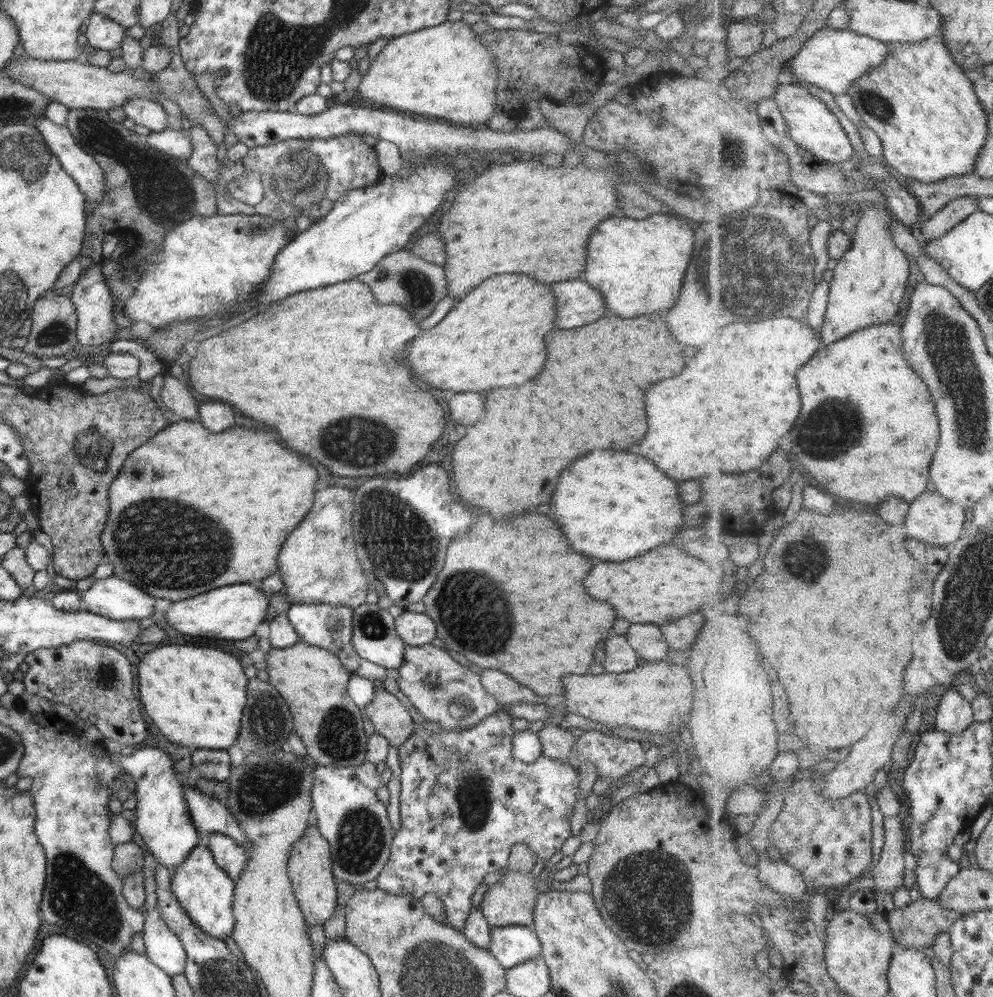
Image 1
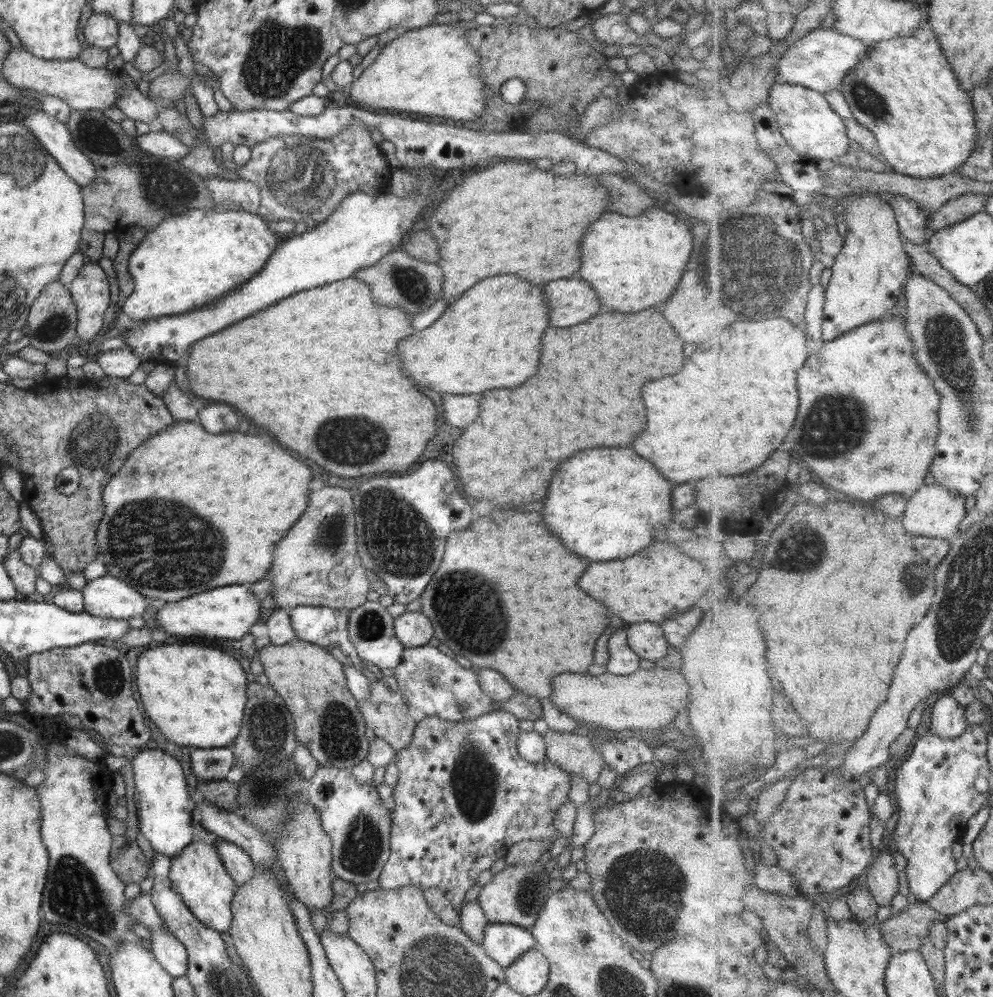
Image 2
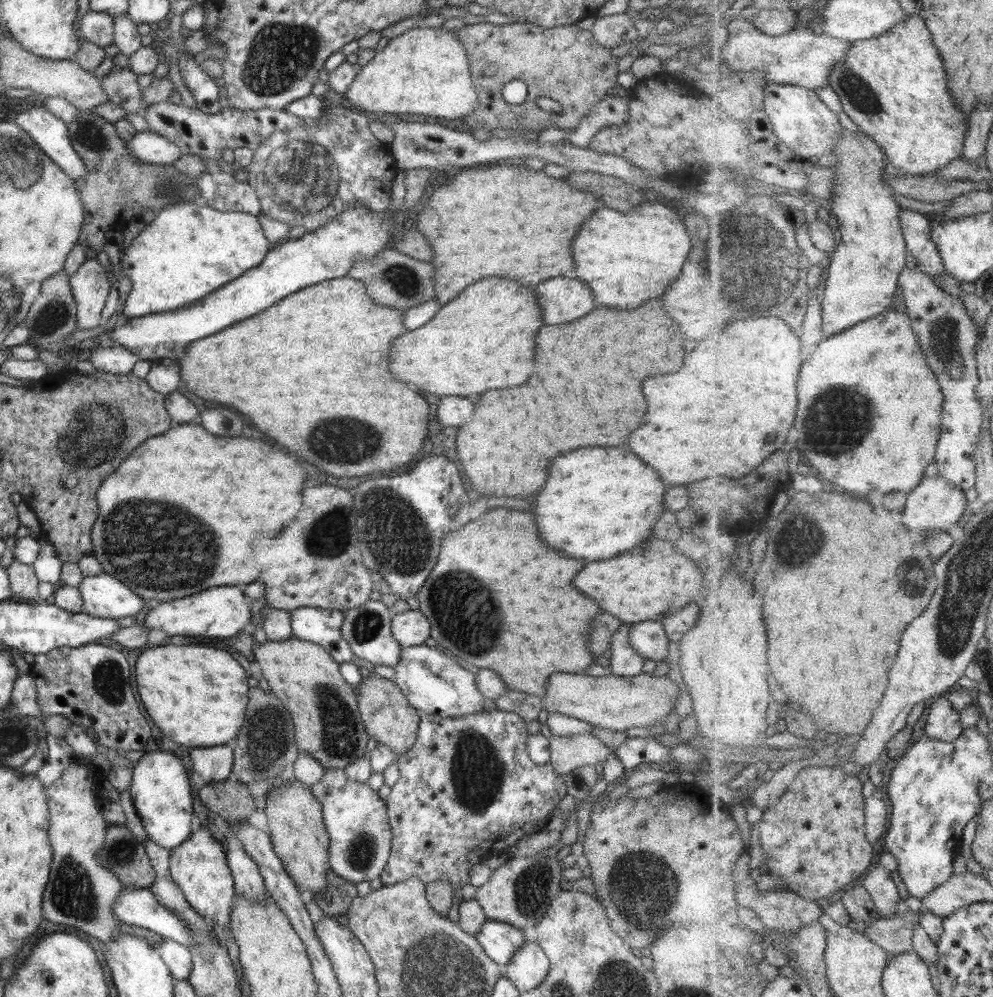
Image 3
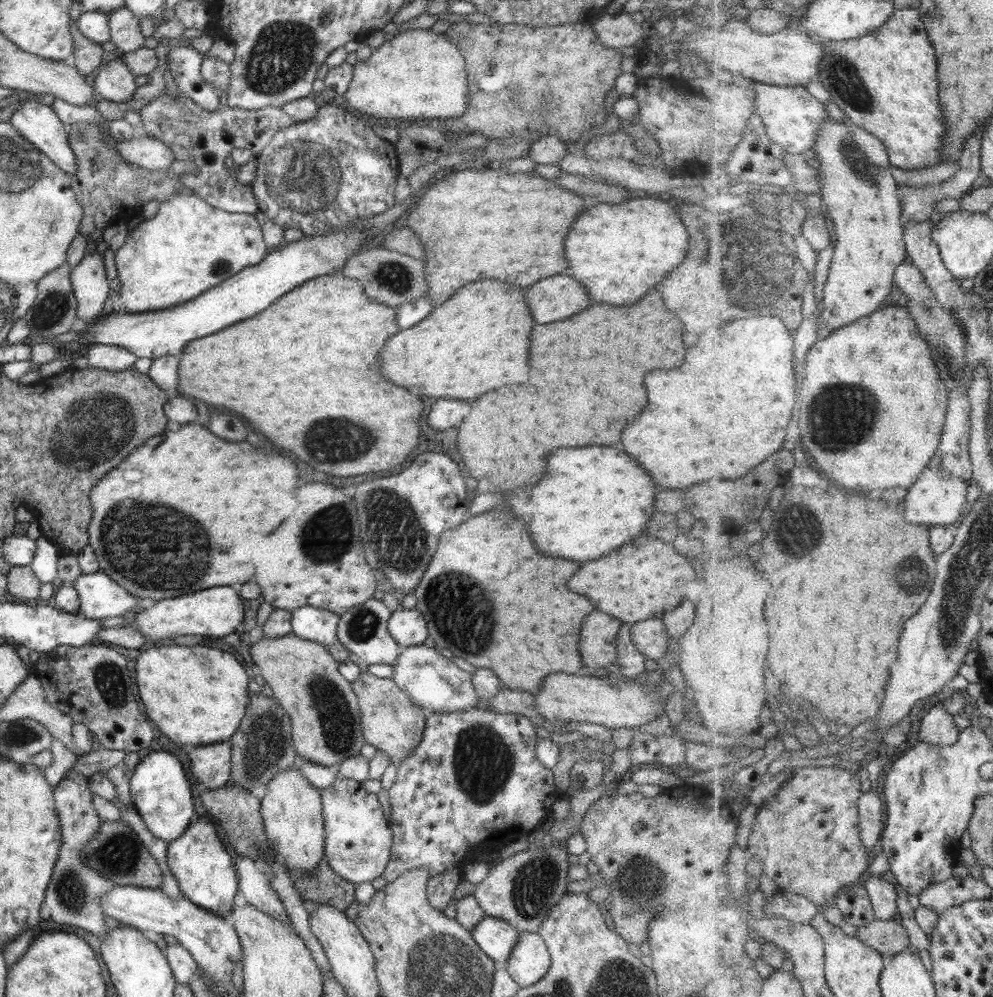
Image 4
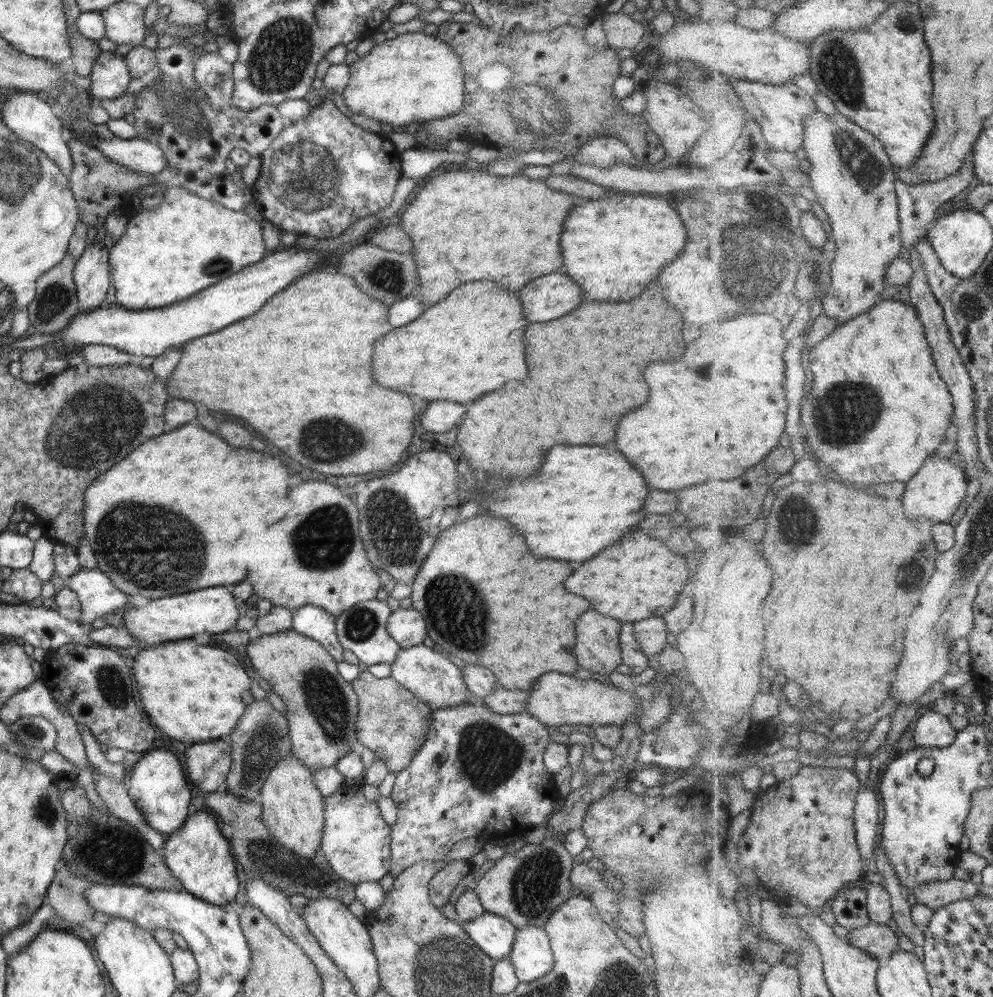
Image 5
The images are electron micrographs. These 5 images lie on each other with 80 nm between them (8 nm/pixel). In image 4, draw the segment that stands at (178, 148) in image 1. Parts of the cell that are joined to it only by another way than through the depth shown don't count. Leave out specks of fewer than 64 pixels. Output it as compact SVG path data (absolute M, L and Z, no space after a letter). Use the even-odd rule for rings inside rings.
M140 131L130 140L115 141L114 150L125 162L145 170L165 169L173 162L172 152L160 140Z

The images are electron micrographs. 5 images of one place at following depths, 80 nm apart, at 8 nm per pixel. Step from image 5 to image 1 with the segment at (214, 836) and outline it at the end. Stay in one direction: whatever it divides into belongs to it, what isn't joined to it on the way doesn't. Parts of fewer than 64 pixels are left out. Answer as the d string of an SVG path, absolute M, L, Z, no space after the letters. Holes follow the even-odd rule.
M203 845L191 848L183 862L176 864L170 873L170 891L187 916L205 933L218 939L230 936L233 928L232 894L234 882L213 861Z

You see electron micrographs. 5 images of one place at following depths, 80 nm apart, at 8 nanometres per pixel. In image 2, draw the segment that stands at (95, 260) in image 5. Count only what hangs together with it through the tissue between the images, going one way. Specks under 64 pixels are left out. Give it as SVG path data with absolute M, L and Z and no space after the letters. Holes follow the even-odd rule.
M97 263L83 265L67 284L76 304L76 336L81 343L91 341L103 326L103 312L109 303L107 277Z

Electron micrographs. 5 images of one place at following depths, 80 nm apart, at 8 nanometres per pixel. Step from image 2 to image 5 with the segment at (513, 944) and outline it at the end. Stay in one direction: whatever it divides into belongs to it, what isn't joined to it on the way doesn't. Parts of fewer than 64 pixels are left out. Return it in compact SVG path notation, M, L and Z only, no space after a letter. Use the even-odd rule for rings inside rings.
M484 912L481 916L465 921L461 925L479 950L493 961L505 958L510 953L517 928L506 918Z

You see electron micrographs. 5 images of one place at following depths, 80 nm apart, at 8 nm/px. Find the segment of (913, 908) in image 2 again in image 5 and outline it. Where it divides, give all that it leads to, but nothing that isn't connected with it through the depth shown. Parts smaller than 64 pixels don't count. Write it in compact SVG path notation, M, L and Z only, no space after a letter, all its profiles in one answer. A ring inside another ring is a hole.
M873 921L863 928L852 929L845 939L853 946L861 948L877 958L889 956L899 950L899 938L895 935L895 930Z

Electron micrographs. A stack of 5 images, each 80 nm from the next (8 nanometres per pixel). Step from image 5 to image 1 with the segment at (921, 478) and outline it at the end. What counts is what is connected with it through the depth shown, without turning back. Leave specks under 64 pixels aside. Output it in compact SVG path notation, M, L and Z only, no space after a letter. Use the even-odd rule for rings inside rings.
M926 490L913 501L913 504L910 504L905 527L908 537L913 537L932 545L950 548L953 543L956 543L962 537L961 533L966 531L963 527L965 526L965 520L967 520L967 514L959 506L959 503L949 500L937 490Z

